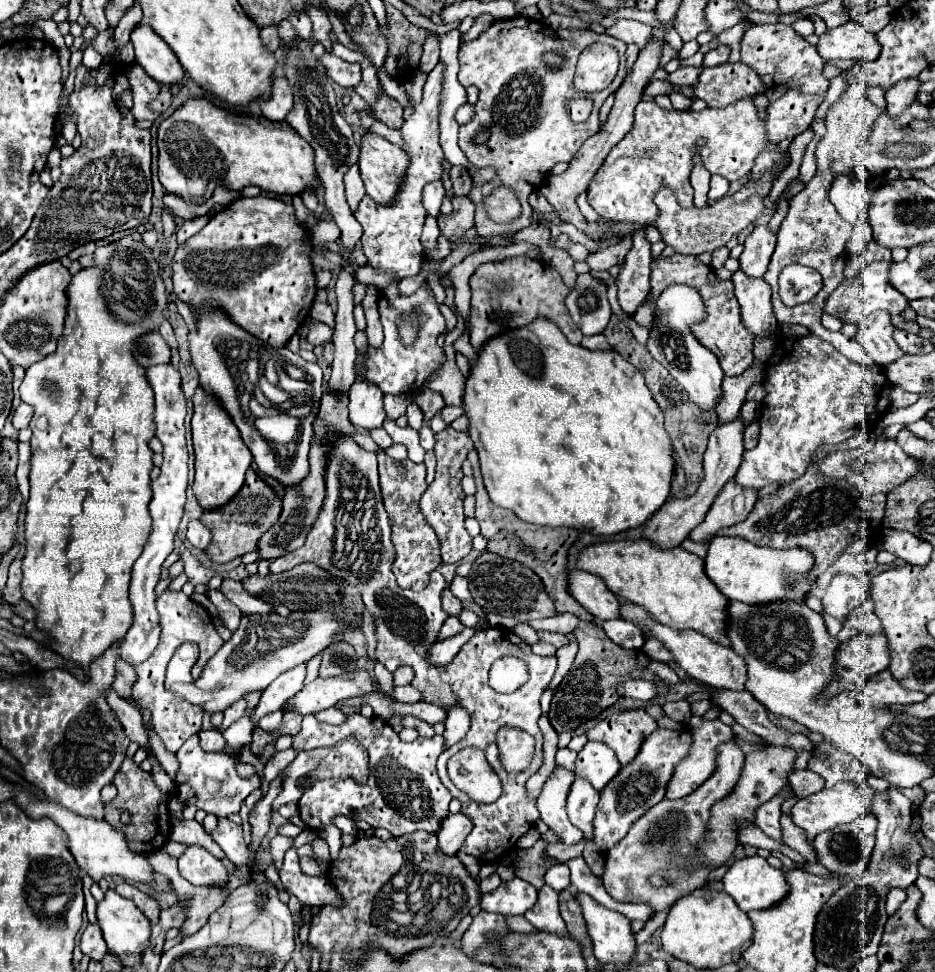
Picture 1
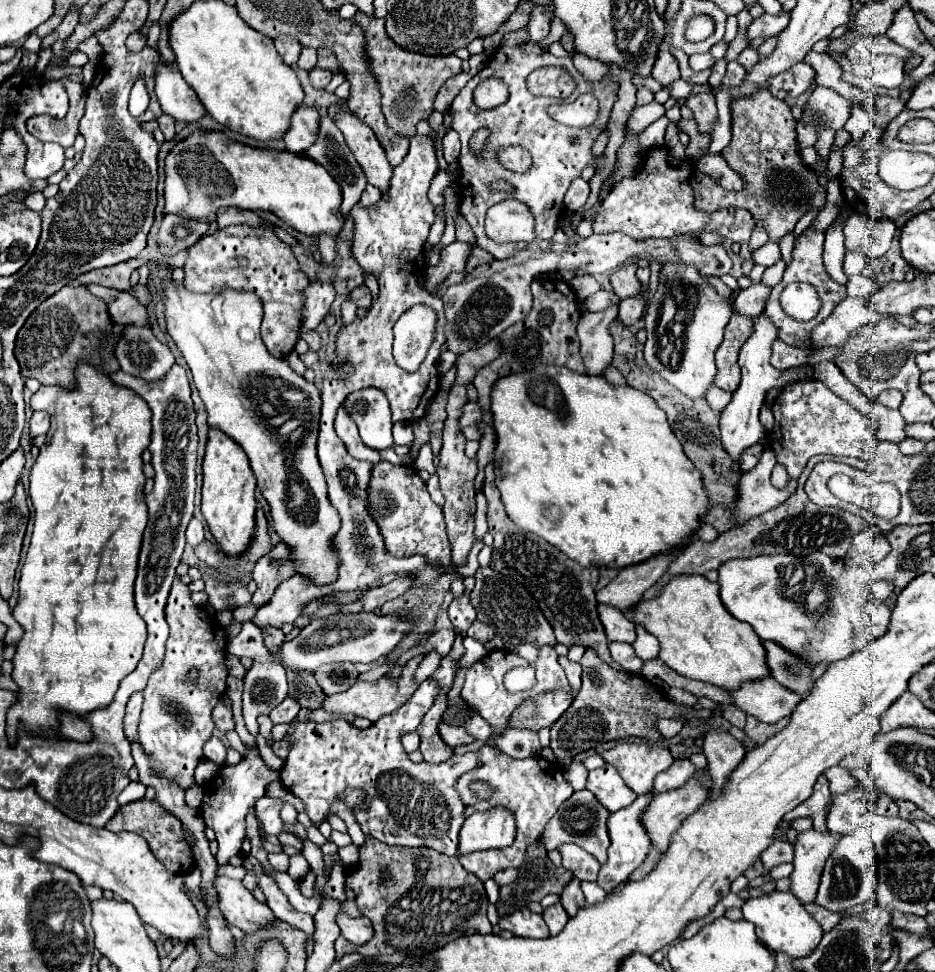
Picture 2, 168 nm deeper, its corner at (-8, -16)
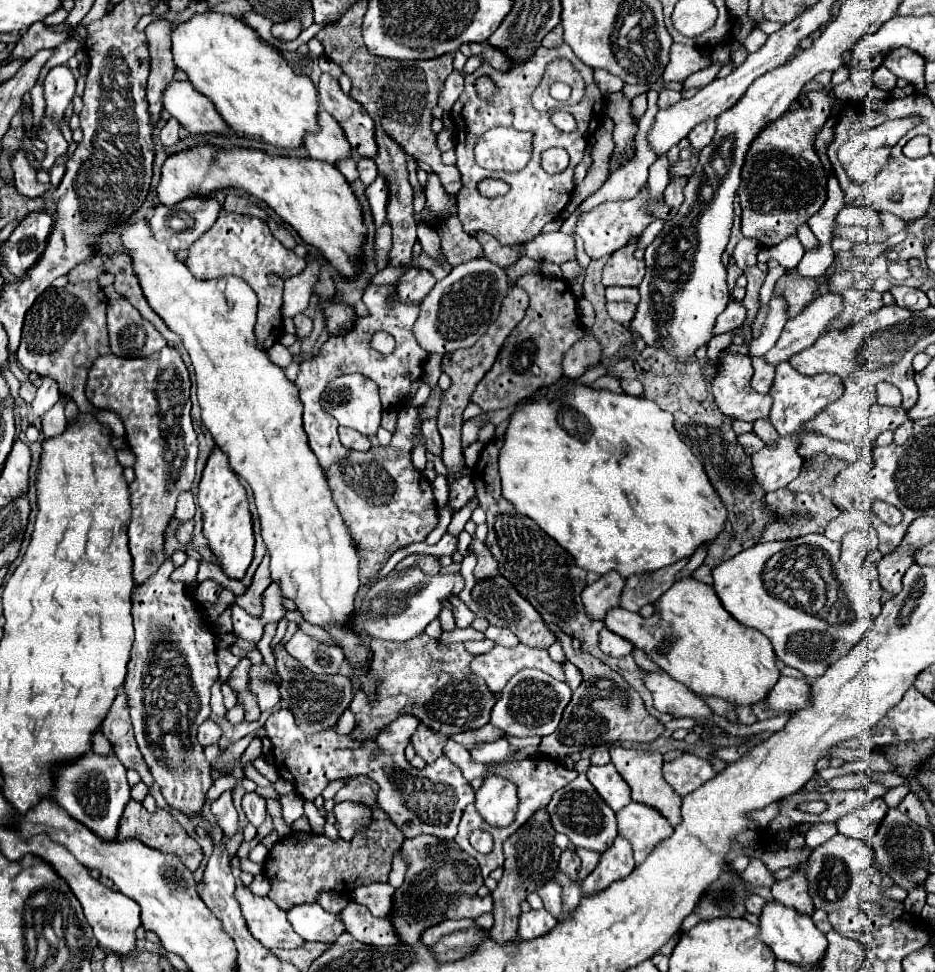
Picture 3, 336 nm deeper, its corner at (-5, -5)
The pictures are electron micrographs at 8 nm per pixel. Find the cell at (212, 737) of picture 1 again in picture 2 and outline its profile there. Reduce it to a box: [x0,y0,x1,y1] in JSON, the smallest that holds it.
[204,738,226,766]

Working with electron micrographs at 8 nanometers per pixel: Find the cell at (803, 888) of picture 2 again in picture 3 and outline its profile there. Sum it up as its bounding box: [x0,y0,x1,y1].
[771,865,813,915]

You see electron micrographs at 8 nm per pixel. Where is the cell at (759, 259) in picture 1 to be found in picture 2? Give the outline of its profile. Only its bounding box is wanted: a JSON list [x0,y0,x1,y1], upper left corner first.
[734,280,772,316]

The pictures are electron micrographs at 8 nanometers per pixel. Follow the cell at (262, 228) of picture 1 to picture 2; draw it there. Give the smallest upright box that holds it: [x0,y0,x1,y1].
[184,220,310,358]

